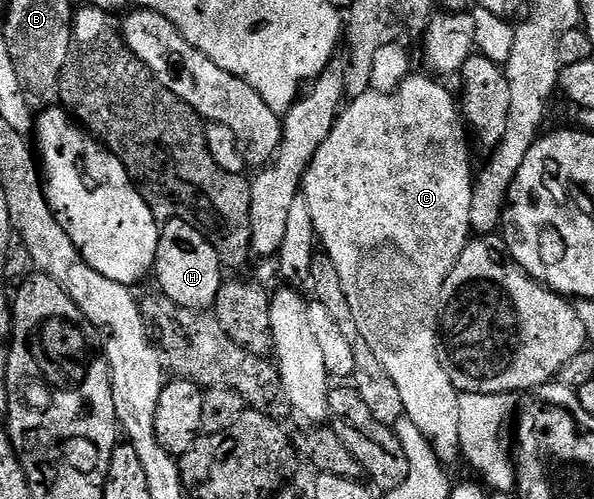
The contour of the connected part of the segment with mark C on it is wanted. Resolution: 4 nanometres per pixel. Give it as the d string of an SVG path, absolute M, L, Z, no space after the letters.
M418 73L410 74L409 78L403 81L403 85L399 85L397 91L392 91L391 94L379 93L370 89L365 95L354 98L352 102L348 104L342 110L341 114L337 116L335 125L331 129L331 133L327 137L327 141L323 141L323 145L319 145L319 153L315 153L315 157L311 161L311 165L307 169L305 174L305 181L303 184L303 193L307 197L307 203L311 205L311 221L313 222L313 230L316 238L323 246L324 254L331 257L331 261L335 261L335 270L339 272L339 281L343 281L343 293L347 293L347 305L351 305L351 313L355 316L355 325L359 325L359 333L363 333L363 341L367 341L367 345L371 345L371 353L375 353L375 357L379 357L379 361L383 365L383 369L387 369L387 373L391 377L391 381L395 381L395 385L399 388L399 393L403 396L403 409L405 410L404 418L409 419L415 425L419 425L421 432L427 437L429 442L438 455L441 456L442 460L446 464L452 465L453 462L460 460L461 447L459 439L459 399L460 394L457 390L456 385L451 381L451 377L447 377L447 369L441 367L439 361L439 349L437 344L439 342L439 320L441 318L441 294L443 293L443 285L447 281L447 277L451 273L451 269L455 269L455 261L459 261L459 257L463 253L463 249L471 242L471 232L469 226L471 225L471 197L473 196L473 185L475 182L475 169L473 171L473 163L469 160L469 139L465 136L467 132L467 123L463 118L463 112L459 106L458 100L444 87L441 82L436 78L428 79L425 75L417 75Z

